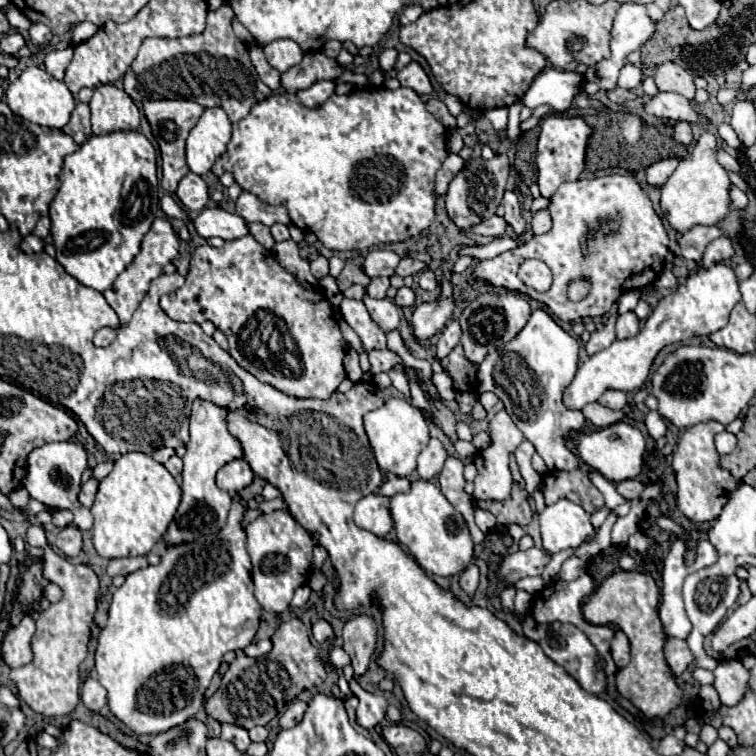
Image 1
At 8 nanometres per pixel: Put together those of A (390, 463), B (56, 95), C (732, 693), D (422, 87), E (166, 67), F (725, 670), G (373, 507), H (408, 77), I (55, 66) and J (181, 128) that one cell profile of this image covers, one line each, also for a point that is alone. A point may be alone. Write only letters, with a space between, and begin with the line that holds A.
A
B
C F
D H
E
G
I
J

